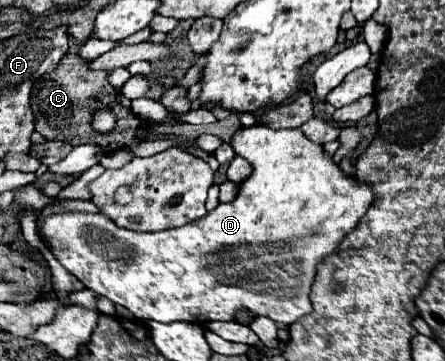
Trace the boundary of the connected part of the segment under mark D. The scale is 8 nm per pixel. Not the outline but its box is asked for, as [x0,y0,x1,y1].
[40,124,374,324]

